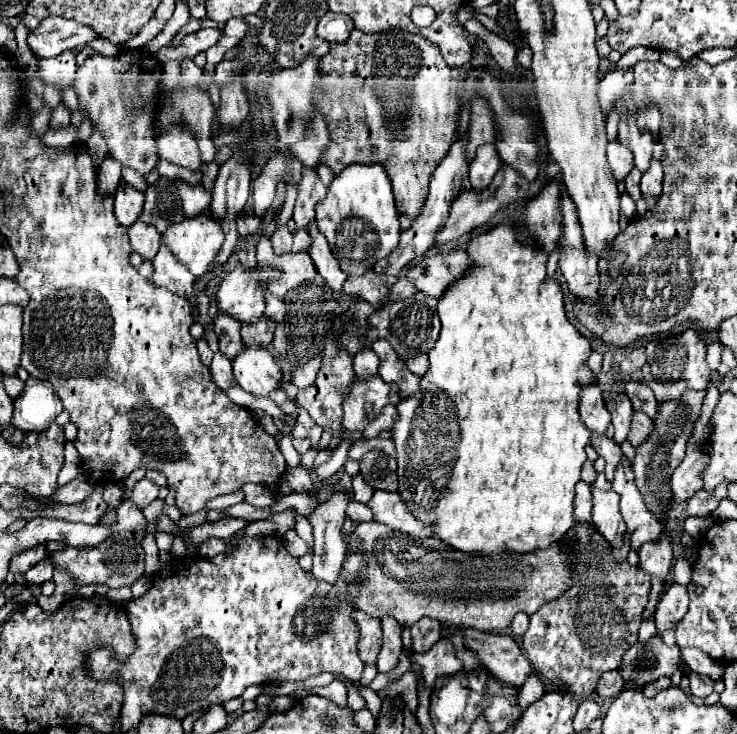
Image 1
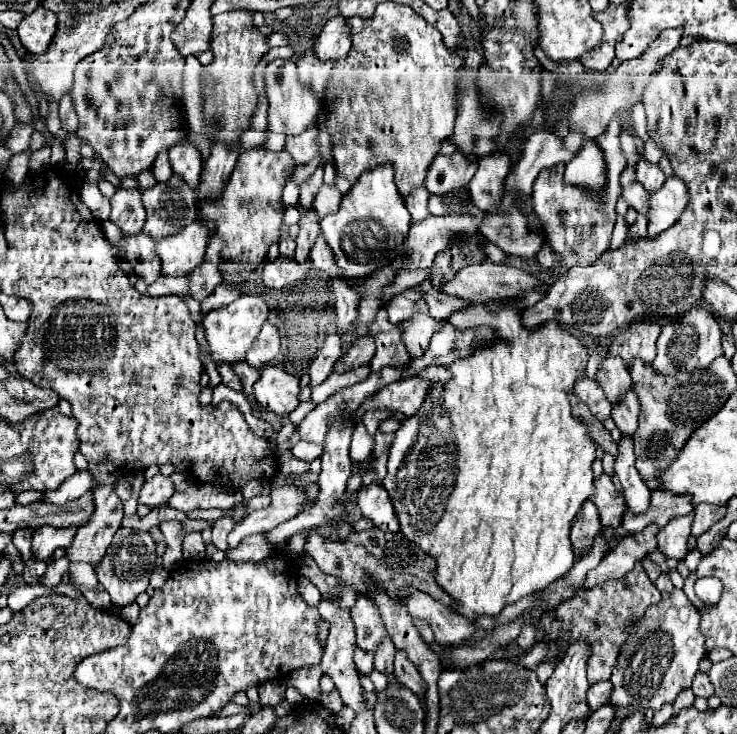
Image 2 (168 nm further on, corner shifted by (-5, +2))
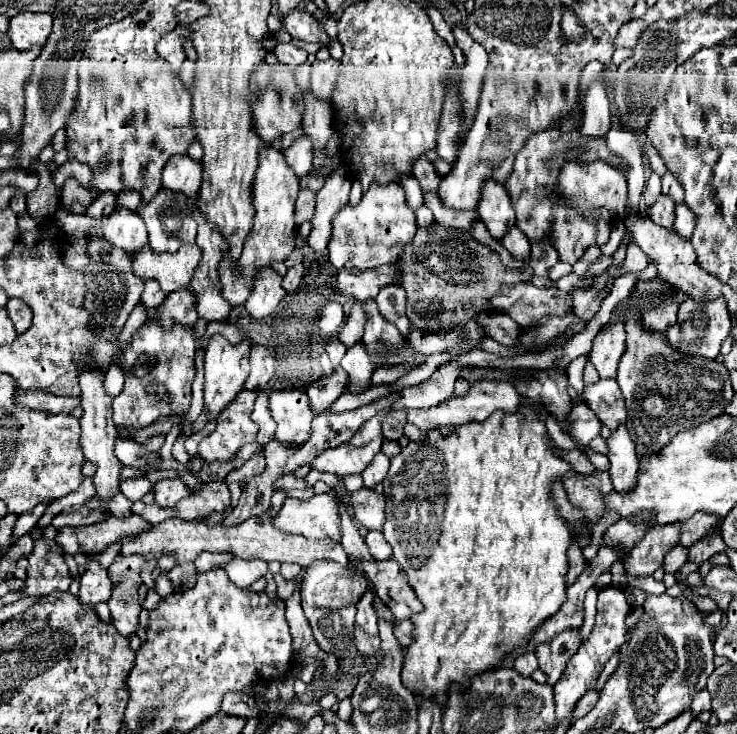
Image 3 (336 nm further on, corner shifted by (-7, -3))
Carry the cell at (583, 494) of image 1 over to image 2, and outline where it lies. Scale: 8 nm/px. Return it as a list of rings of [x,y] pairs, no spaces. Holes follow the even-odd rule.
[[[587,500],[581,506],[579,514],[575,516],[575,522],[571,524],[571,544],[573,544],[573,550],[575,550],[577,558],[581,556],[583,548],[591,546],[599,528],[601,528],[601,522],[599,522],[597,506],[591,500]]]

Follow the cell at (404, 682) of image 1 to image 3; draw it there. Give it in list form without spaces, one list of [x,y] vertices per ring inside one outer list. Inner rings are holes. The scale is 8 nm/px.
[[[355,627],[355,645],[357,645],[359,653],[375,655],[375,651],[379,651],[379,643],[381,643],[379,637],[365,635],[365,631],[361,631],[359,627]]]

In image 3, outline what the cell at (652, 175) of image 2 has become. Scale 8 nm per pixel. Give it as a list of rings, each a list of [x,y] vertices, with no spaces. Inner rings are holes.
[[[659,195],[659,199],[651,207],[651,217],[653,217],[653,221],[657,225],[661,225],[665,229],[671,229],[671,231],[677,231],[673,227],[673,221],[675,221],[675,201],[671,197]]]

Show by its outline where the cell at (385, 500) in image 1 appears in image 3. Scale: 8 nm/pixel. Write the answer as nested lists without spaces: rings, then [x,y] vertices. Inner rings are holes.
[[[359,489],[351,493],[351,509],[355,519],[367,529],[383,529],[385,523],[385,497],[373,489]]]

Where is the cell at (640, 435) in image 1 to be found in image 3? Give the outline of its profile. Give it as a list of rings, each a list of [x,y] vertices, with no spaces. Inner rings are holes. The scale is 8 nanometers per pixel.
[[[601,379],[593,385],[587,385],[581,393],[581,401],[609,429],[617,429],[617,425],[625,423],[625,417],[627,417],[625,399],[615,379]]]

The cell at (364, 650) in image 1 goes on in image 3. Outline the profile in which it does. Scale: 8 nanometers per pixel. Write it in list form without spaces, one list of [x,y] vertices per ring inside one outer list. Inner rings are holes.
[[[365,591],[361,601],[357,603],[357,617],[355,623],[369,635],[377,635],[377,613],[373,607],[373,593]]]

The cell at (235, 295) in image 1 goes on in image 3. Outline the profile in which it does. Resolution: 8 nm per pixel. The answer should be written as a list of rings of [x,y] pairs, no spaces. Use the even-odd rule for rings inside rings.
[[[211,337],[209,347],[205,351],[205,385],[203,385],[203,401],[207,407],[207,417],[217,419],[221,411],[235,401],[237,393],[243,389],[243,383],[249,375],[249,351],[251,345],[229,345],[223,337]]]

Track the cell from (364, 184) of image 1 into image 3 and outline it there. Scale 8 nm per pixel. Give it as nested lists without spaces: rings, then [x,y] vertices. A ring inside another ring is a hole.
[[[393,181],[389,185],[371,185],[359,205],[355,205],[355,207],[347,205],[333,217],[331,239],[327,245],[329,263],[335,269],[371,267],[371,263],[369,263],[371,257],[375,257],[375,259],[371,259],[373,263],[379,263],[377,251],[381,249],[381,243],[399,243],[399,247],[403,247],[413,241],[415,231],[417,231],[417,219],[415,219],[413,209],[407,207],[403,187],[397,181]]]

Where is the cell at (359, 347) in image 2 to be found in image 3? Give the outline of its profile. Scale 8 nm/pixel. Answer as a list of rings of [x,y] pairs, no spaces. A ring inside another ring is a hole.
[[[333,373],[329,377],[323,377],[315,383],[311,383],[305,393],[309,399],[309,405],[313,413],[321,413],[323,409],[329,409],[331,403],[343,393],[345,389],[345,373]]]

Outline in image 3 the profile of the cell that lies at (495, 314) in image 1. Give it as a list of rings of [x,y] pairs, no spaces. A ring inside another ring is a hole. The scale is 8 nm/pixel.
[[[525,399],[519,413],[515,413],[515,415],[497,411],[497,413],[489,415],[483,423],[469,423],[469,425],[455,427],[455,431],[447,437],[443,437],[435,429],[429,431],[429,439],[425,443],[409,443],[407,447],[401,449],[401,453],[397,457],[391,459],[391,469],[387,473],[387,479],[383,481],[383,495],[387,501],[387,507],[385,507],[387,521],[383,525],[383,535],[389,541],[389,545],[393,547],[393,559],[401,565],[401,569],[403,569],[401,573],[407,577],[417,599],[425,605],[425,609],[421,613],[415,613],[411,617],[415,629],[413,629],[413,641],[407,647],[407,655],[403,661],[401,681],[413,695],[433,699],[441,707],[447,705],[451,683],[457,683],[461,689],[467,689],[469,681],[473,677],[483,675],[485,671],[499,669],[501,663],[509,655],[527,647],[533,631],[539,625],[543,625],[549,617],[553,617],[559,611],[561,603],[565,601],[565,569],[569,569],[567,549],[571,545],[571,537],[569,537],[569,529],[565,529],[565,523],[557,517],[557,507],[553,505],[553,501],[549,497],[549,485],[553,481],[559,481],[565,473],[573,475],[575,471],[561,457],[557,457],[551,449],[553,443],[545,429],[547,411],[543,409],[543,405],[535,403],[541,407],[541,413],[537,413],[537,409],[531,409],[529,403],[531,401]]]

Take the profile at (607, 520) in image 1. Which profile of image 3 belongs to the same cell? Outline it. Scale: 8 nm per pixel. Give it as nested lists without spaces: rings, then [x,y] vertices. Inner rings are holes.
[[[593,471],[591,475],[575,473],[573,477],[563,477],[563,487],[569,499],[589,513],[589,517],[597,517],[597,513],[605,511],[603,497],[607,497],[613,489],[607,471]]]

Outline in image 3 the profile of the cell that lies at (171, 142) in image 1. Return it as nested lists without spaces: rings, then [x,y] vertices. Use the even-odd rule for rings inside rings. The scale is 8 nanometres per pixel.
[[[187,155],[171,157],[163,169],[163,189],[183,193],[187,199],[193,199],[201,185],[201,173],[203,167],[199,161]]]

